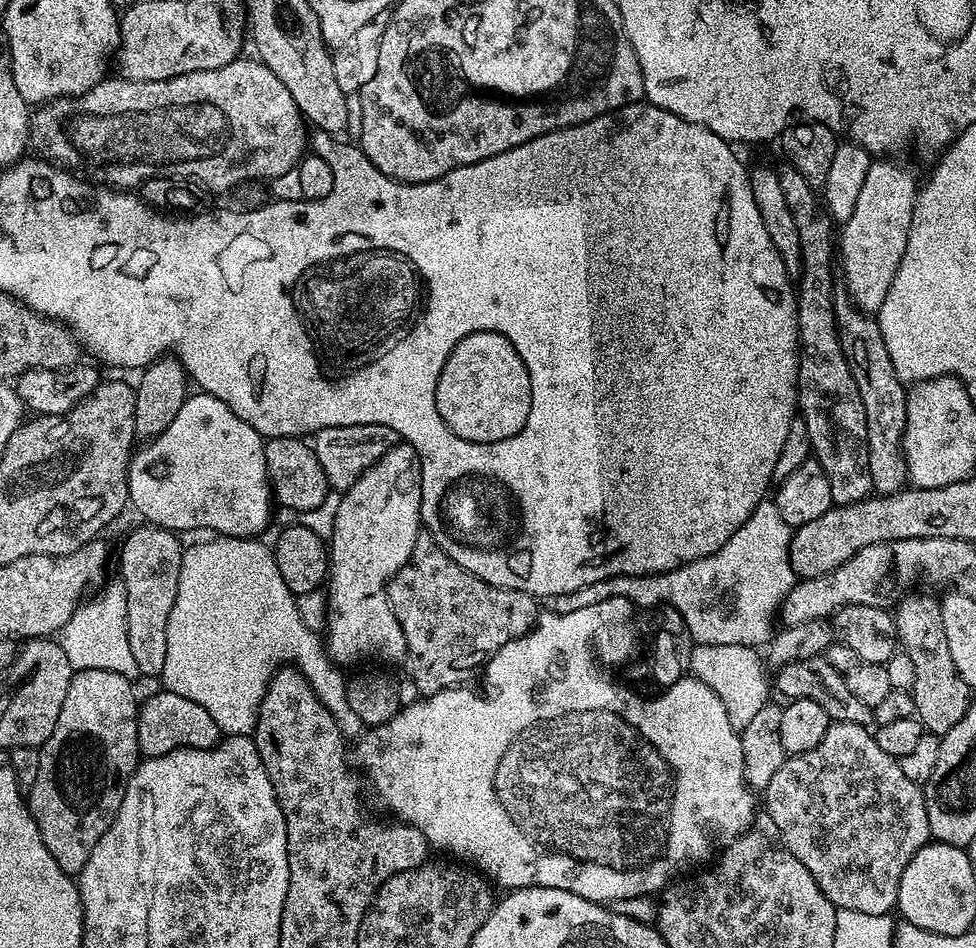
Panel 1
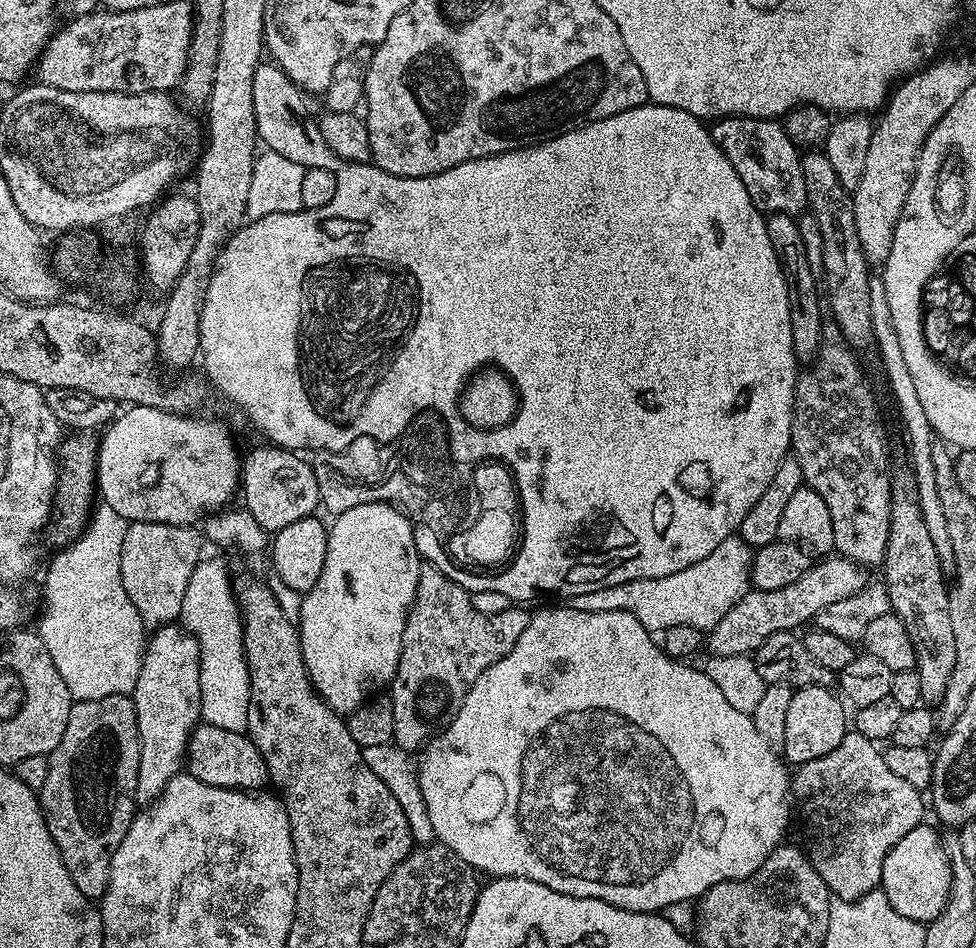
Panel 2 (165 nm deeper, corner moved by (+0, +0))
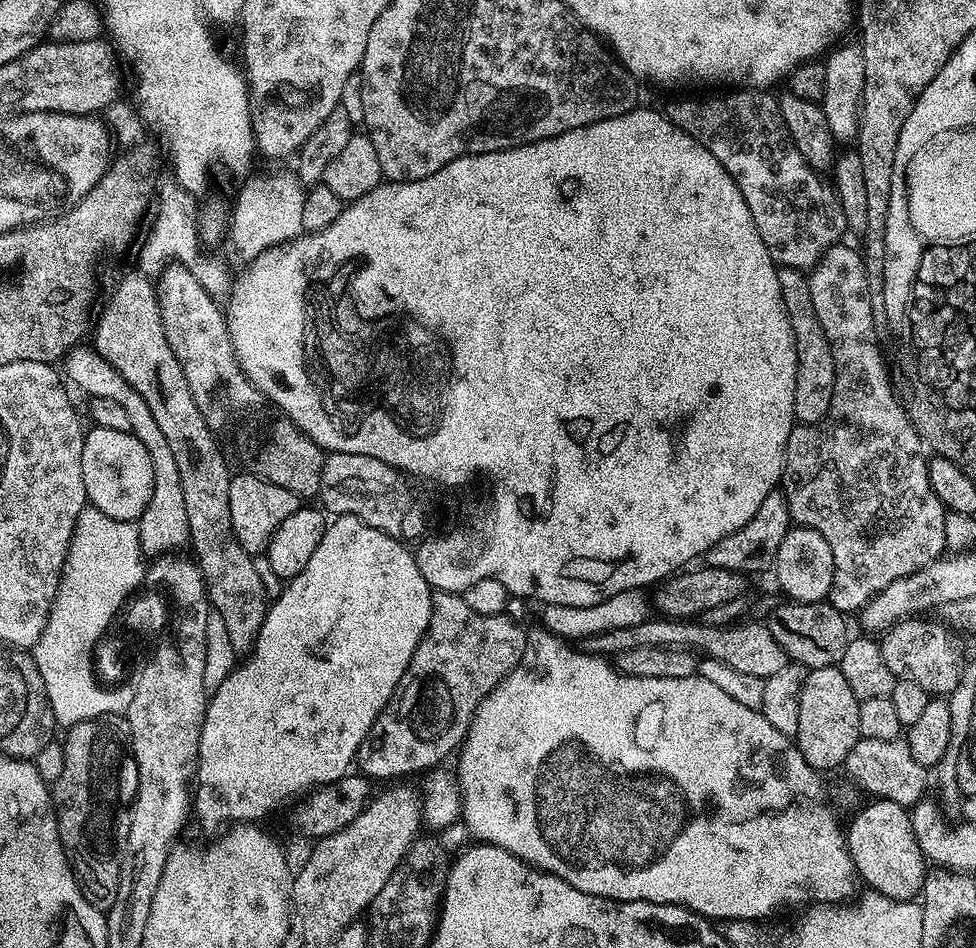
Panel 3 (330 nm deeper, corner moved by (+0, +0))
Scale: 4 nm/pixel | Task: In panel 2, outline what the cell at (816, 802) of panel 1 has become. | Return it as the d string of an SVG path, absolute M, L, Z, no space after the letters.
M855 730L848 731L842 738L842 742L838 742L838 746L834 746L834 750L830 750L830 754L822 754L822 758L814 758L814 762L799 765L791 773L790 796L794 801L795 811L796 808L800 811L805 826L809 828L808 848L806 847L807 858L814 866L814 870L818 870L822 882L826 882L829 892L837 900L860 900L866 894L877 891L880 888L882 866L886 862L886 854L890 854L890 850L894 850L894 846L898 846L898 842L902 842L902 838L906 838L906 834L910 834L910 830L914 830L914 826L918 826L925 819L926 800L925 797L924 800L920 797L923 796L921 789L910 786L910 782L898 778L898 774L893 774L890 771L890 766L886 766L886 758L883 751L878 747L877 741L866 738L862 733Z

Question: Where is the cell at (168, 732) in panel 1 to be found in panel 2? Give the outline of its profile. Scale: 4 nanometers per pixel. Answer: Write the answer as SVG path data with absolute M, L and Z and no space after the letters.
M203 722L196 725L188 740L186 772L187 775L198 778L198 782L206 782L210 786L223 788L260 790L256 788L269 783L262 754L258 754L254 742L248 735L234 730L221 730L218 726L210 726Z

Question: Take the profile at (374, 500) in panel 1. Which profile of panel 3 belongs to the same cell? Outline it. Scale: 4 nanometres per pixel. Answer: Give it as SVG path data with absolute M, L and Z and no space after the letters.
M336 516L333 521L333 524L331 521L325 527L322 542L318 542L318 550L314 550L310 562L306 562L306 570L287 581L281 587L284 589L281 590L280 597L277 600L275 597L269 603L268 614L256 639L256 645L247 657L248 662L241 663L231 676L224 679L222 686L211 693L200 735L200 762L195 774L198 783L194 788L195 811L197 808L208 820L260 822L271 808L282 803L287 796L299 797L321 784L334 784L349 775L351 768L348 767L351 764L353 767L362 742L370 734L370 726L374 726L378 714L382 714L382 710L396 693L402 674L406 674L406 666L410 666L410 658L418 642L426 634L432 613L433 589L428 587L426 578L422 578L422 570L418 570L415 555L411 551L408 553L404 549L407 547L401 541L362 522L356 516Z

